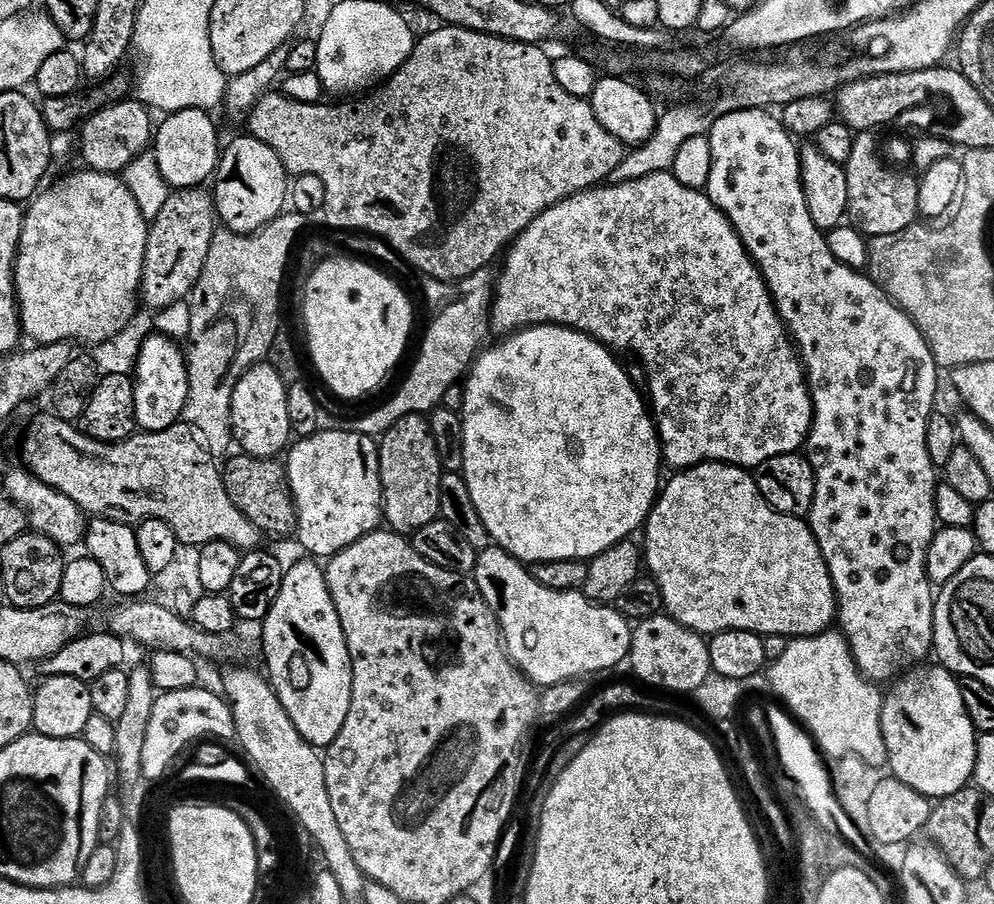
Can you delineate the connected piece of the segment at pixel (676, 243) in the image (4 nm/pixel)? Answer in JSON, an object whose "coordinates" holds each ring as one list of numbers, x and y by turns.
{"coordinates":[[659,172,625,184,608,182,589,188,587,192,576,192,534,218,526,231,511,242,503,260,504,269,500,276,498,272,494,299,490,304,491,330,511,334,521,328,532,328,535,324,561,324,564,328,576,328,593,336,598,343,605,344,617,354,633,352,648,371,646,392,650,397,650,411,656,421,656,429,660,432,662,460,667,467,669,464,672,470,683,470,713,463,754,470,766,462,766,458,800,452,805,447,808,434,812,431,812,395,808,392,808,377,796,345,784,327,776,303,772,301,772,291,766,286,763,274,741,242,740,235,701,189,687,188,671,172]]}

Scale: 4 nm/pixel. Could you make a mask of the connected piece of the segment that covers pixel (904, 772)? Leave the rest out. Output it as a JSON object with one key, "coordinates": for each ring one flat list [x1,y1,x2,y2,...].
{"coordinates":[[917,666,911,669,889,687,893,688,883,697,884,709,880,721,888,751,887,767,892,768,891,775,897,780,906,782,906,786,918,790,923,796,943,798,969,787,976,771,978,733,966,714,959,679,943,666,928,667]]}

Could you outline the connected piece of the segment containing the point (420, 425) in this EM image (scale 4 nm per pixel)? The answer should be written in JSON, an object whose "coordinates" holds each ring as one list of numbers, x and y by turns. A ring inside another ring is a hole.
{"coordinates":[[407,416,378,440,380,454,380,489,384,492,387,527,401,534,413,534,441,519,442,469,430,426,424,416]]}

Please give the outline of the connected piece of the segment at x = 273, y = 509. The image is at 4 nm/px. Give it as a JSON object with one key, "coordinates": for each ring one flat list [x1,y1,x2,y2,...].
{"coordinates":[[234,456,227,461,228,469,225,467,222,472,230,502,234,502,234,506,238,506,238,510,242,510,265,537,293,535,296,532,296,500,288,485,285,465,276,458,259,460,257,456]]}

